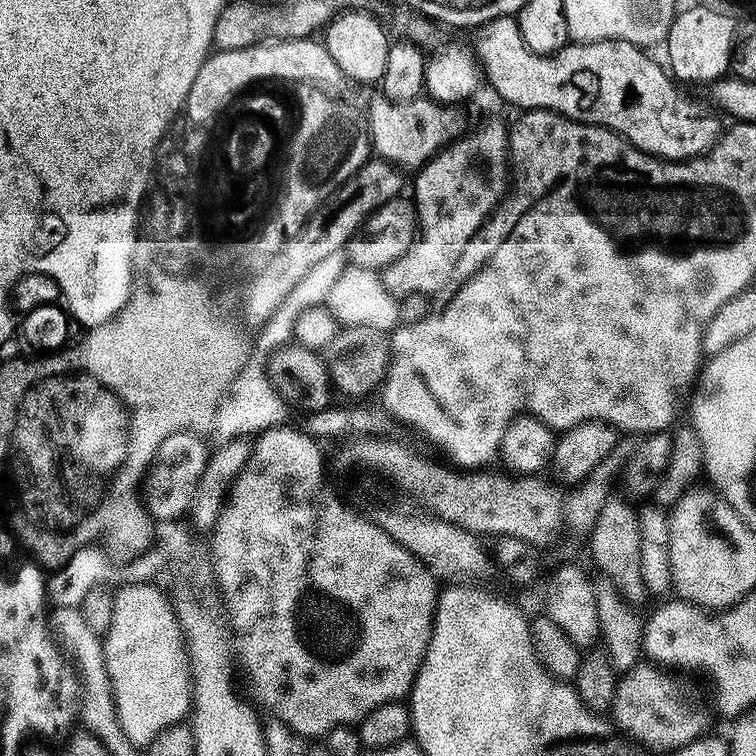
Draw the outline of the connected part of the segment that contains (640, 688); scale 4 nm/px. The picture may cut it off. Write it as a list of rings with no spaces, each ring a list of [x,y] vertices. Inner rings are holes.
[[[641,662],[617,679],[612,707],[610,709],[610,720],[616,724],[632,740],[637,740],[644,748],[652,752],[664,752],[670,754],[675,748],[686,746],[690,742],[699,740],[701,736],[709,731],[708,712],[709,709],[696,701],[696,692],[684,680],[679,680],[679,675],[669,674],[665,669],[651,663]]]

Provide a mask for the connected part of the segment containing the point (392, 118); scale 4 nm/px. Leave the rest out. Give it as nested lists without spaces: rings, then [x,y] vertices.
[[[375,93],[376,96],[372,97],[368,102],[368,120],[366,116],[366,126],[369,130],[369,139],[372,141],[373,151],[383,160],[388,160],[392,164],[396,165],[404,170],[409,170],[408,168],[412,168],[411,170],[418,170],[422,168],[425,164],[428,163],[435,155],[439,153],[442,148],[448,146],[448,144],[452,143],[454,140],[457,140],[465,133],[467,129],[466,126],[466,118],[460,112],[461,109],[455,108],[453,105],[443,105],[439,101],[435,101],[429,97],[421,96],[416,100],[412,100],[410,103],[394,103],[391,100],[388,100],[383,96],[383,93]]]

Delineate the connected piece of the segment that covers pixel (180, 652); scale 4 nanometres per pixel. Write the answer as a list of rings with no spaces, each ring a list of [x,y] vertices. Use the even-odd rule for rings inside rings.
[[[128,582],[123,586],[125,588],[116,588],[113,598],[113,620],[106,635],[103,637],[104,656],[106,670],[109,672],[109,680],[112,683],[113,700],[116,703],[118,722],[125,731],[126,737],[129,738],[133,746],[139,750],[147,749],[148,744],[154,740],[158,734],[162,734],[162,730],[166,730],[170,726],[181,723],[189,715],[190,709],[193,707],[192,702],[192,669],[188,659],[188,650],[184,633],[180,630],[180,622],[176,619],[176,611],[173,608],[171,599],[165,593],[160,593],[152,582]]]

